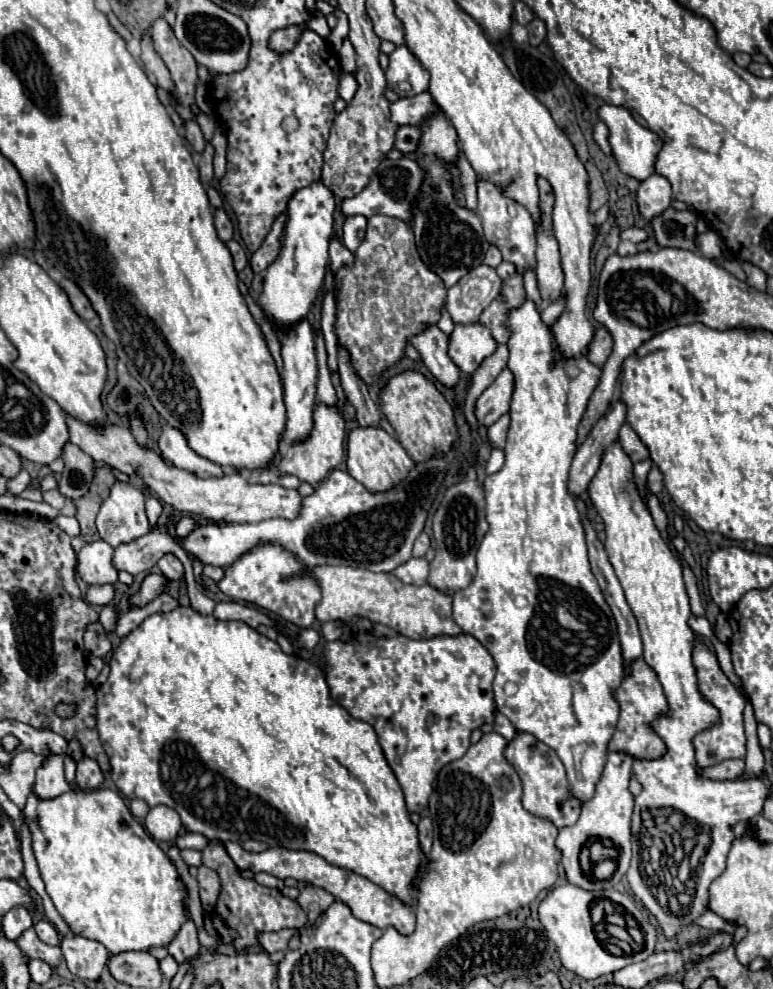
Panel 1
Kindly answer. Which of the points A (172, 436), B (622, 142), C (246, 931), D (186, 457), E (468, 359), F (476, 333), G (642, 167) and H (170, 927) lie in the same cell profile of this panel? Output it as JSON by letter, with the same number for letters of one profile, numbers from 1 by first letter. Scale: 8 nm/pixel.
{"A":1,"B":2,"C":3,"D":1,"E":4,"F":4,"G":2,"H":5}

